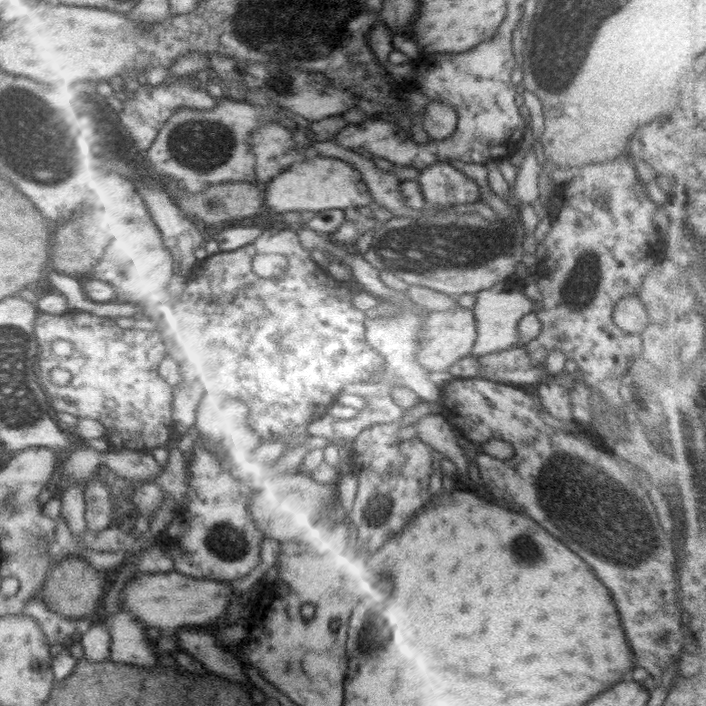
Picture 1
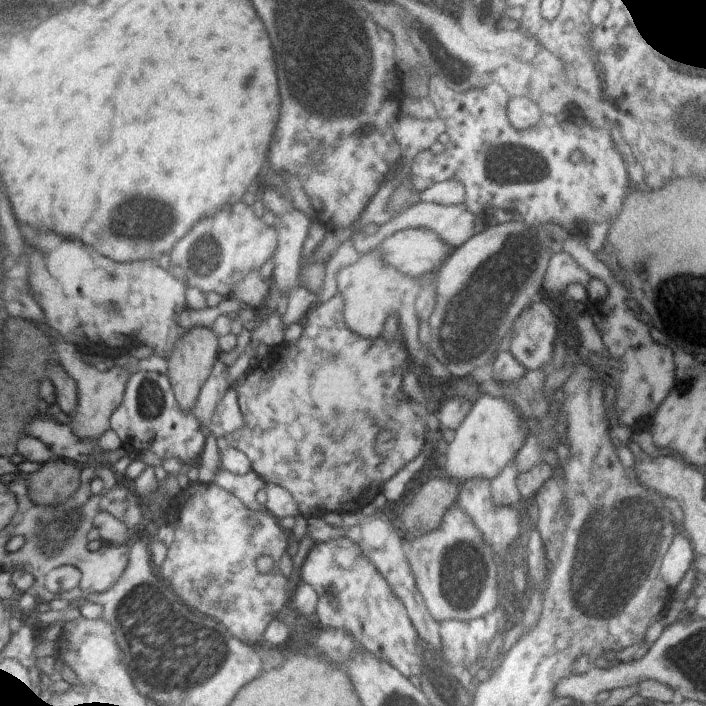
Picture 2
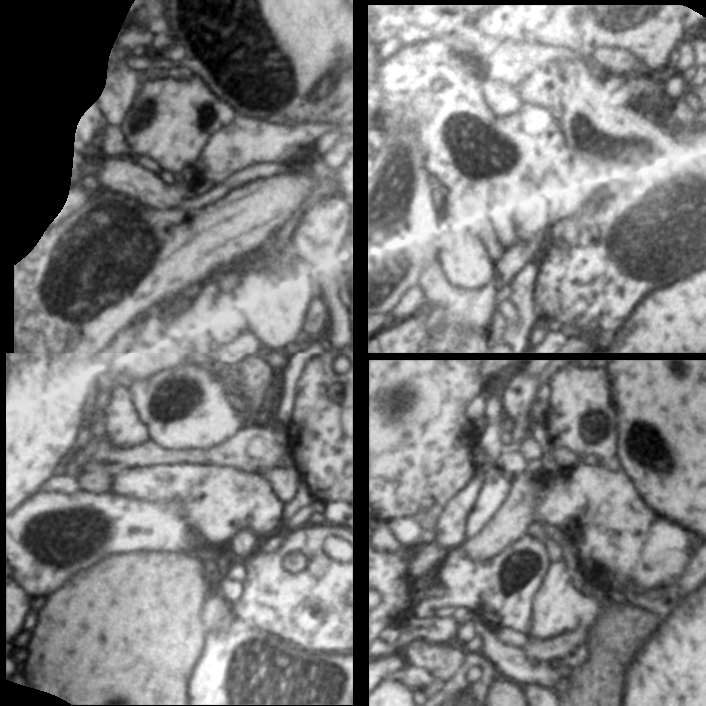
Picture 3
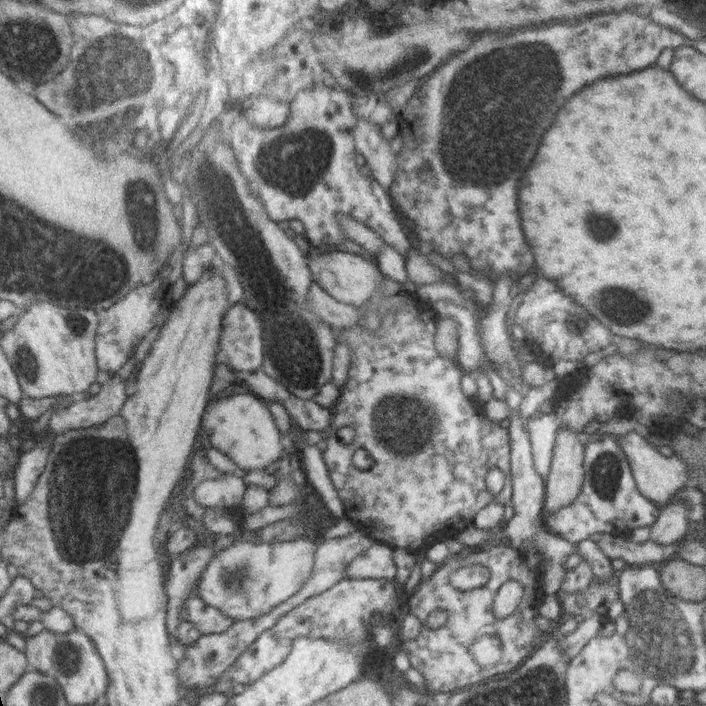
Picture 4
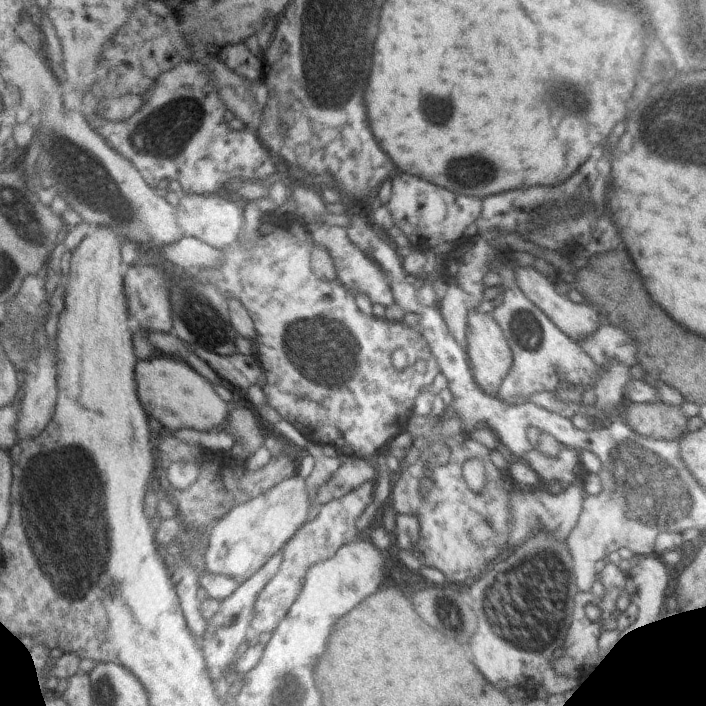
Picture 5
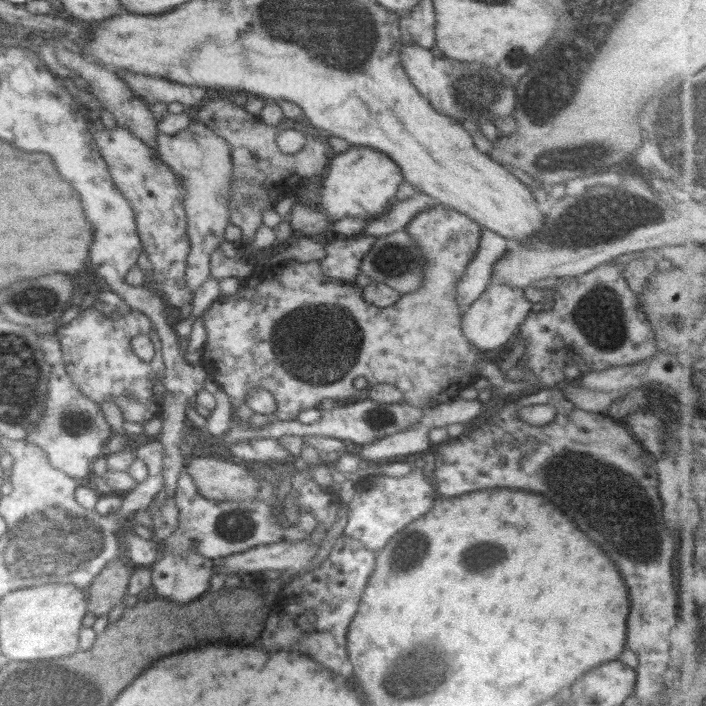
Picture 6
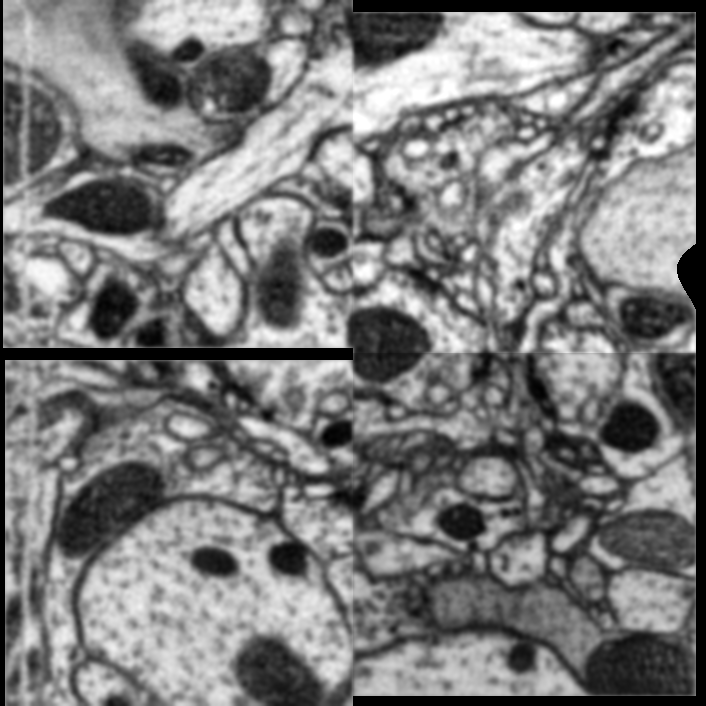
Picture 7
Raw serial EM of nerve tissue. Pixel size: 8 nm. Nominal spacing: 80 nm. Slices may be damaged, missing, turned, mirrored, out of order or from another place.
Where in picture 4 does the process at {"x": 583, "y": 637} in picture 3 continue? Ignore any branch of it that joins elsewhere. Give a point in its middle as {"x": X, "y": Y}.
{"x": 672, "y": 525}

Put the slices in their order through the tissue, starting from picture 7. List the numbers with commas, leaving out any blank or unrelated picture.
7, 6, 5, 4, 3, 2, 1

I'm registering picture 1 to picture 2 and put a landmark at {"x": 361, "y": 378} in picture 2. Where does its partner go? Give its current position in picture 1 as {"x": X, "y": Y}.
{"x": 322, "y": 311}

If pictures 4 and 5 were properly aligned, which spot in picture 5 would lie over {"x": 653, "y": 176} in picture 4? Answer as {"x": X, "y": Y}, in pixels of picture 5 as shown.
{"x": 474, "y": 46}

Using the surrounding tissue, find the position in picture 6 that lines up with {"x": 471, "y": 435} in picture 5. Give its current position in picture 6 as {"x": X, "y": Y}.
{"x": 161, "y": 420}

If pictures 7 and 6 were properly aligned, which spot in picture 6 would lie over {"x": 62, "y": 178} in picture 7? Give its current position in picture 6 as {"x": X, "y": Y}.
{"x": 650, "y": 181}

